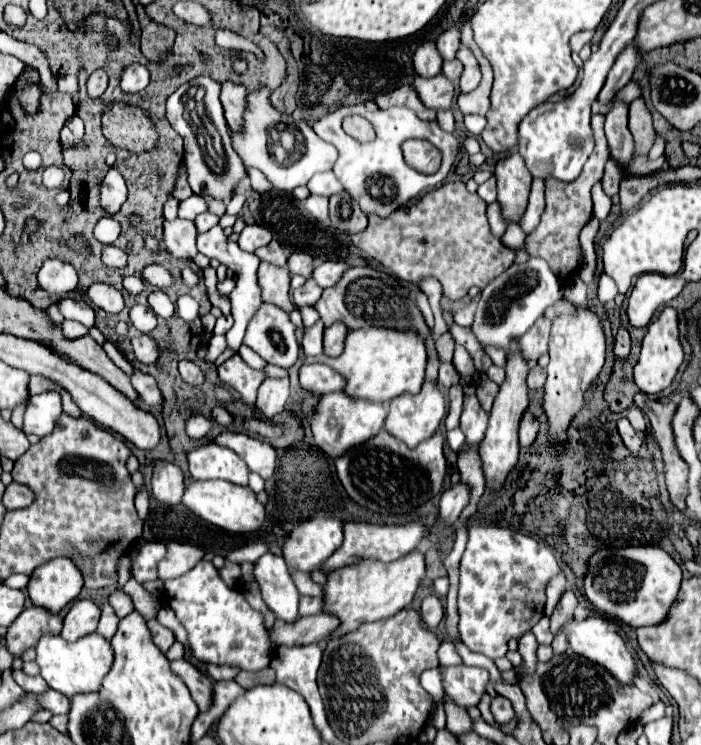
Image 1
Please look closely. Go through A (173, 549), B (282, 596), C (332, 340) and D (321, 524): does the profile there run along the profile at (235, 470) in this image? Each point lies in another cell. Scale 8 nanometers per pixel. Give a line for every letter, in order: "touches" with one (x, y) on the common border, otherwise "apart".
A: apart
B: apart
C: apart
D: apart

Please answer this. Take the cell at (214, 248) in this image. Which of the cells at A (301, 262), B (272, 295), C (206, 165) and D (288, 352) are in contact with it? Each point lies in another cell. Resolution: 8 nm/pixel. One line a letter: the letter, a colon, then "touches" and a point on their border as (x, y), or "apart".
A: apart
B: touches (258, 283)
C: apart
D: touches (250, 320)

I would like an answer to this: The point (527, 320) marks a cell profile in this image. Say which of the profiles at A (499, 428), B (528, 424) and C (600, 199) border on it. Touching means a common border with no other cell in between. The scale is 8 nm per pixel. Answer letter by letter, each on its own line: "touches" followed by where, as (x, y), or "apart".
A: touches (511, 342)
B: apart
C: apart

